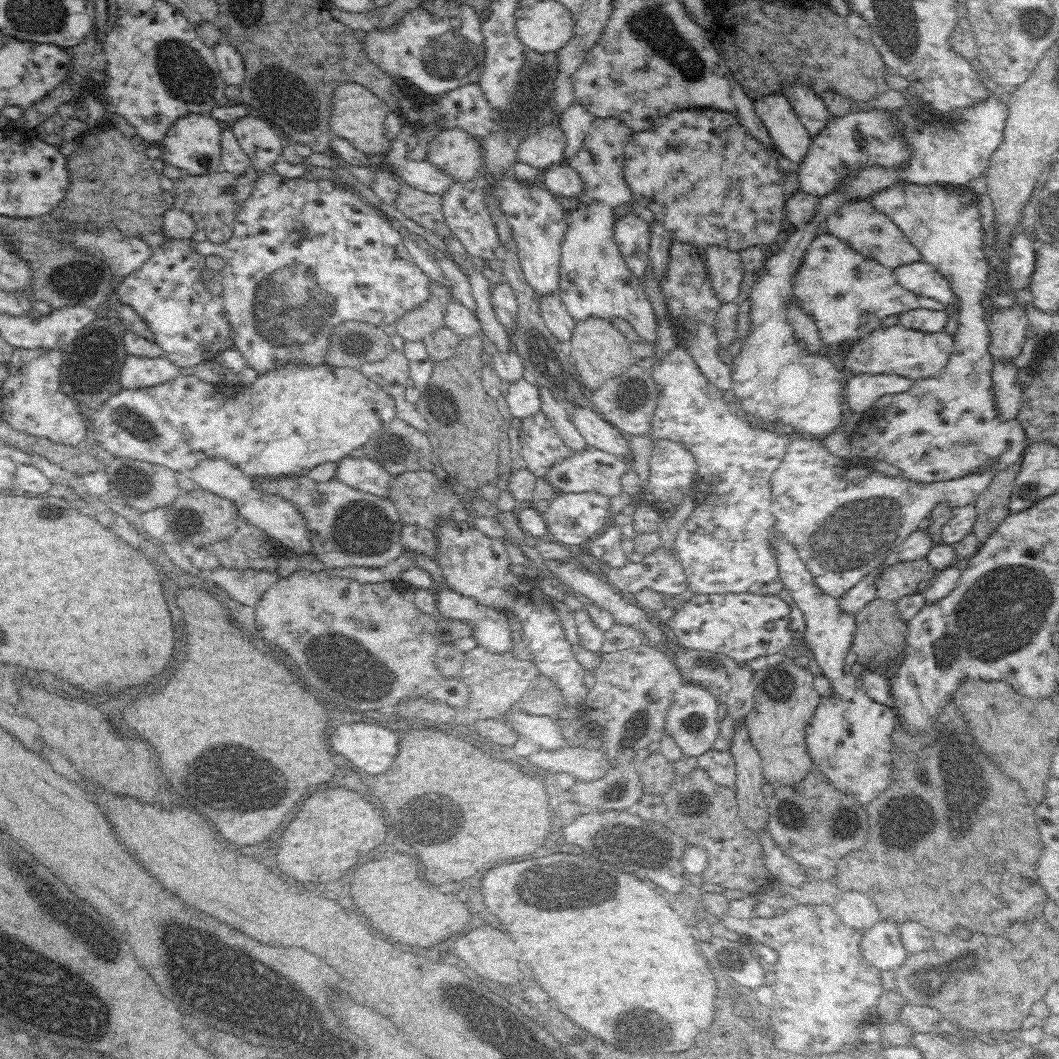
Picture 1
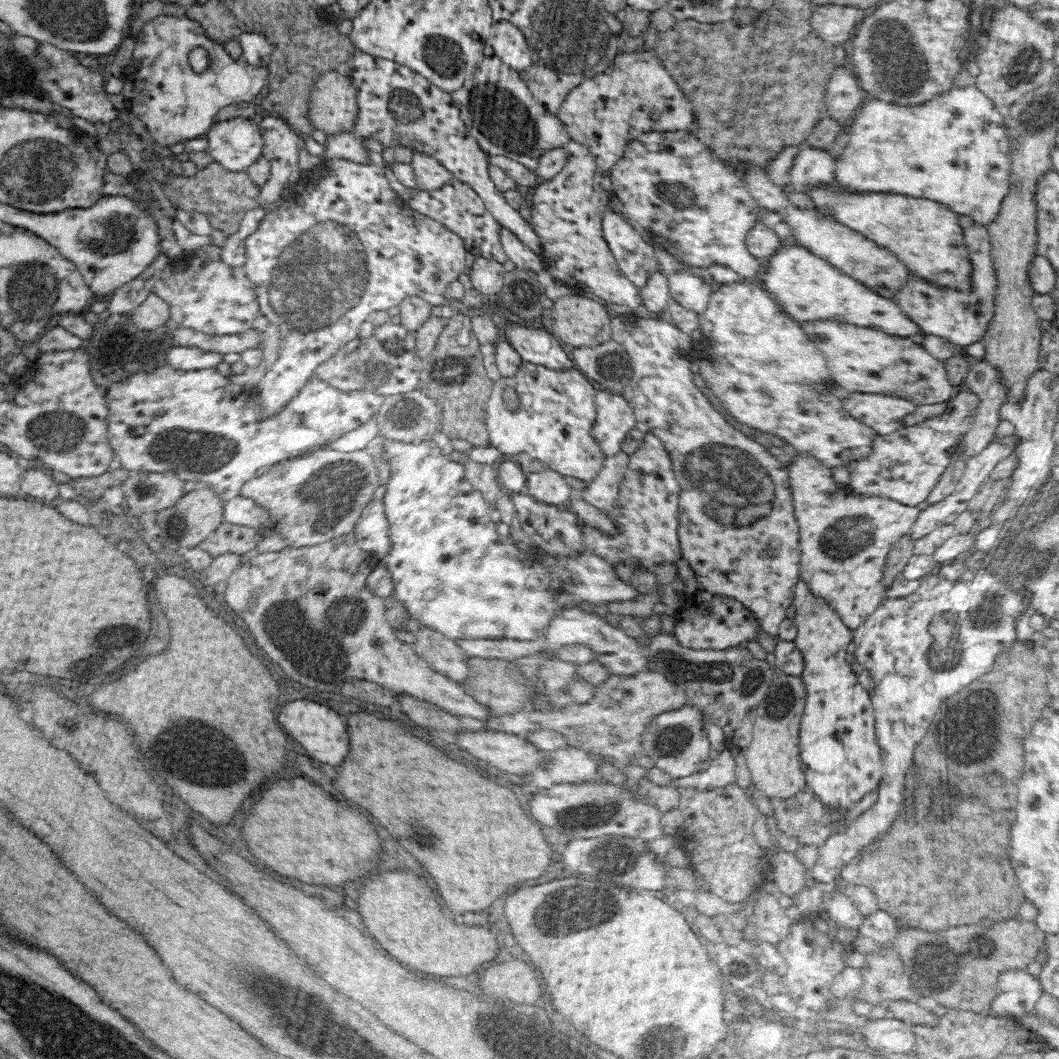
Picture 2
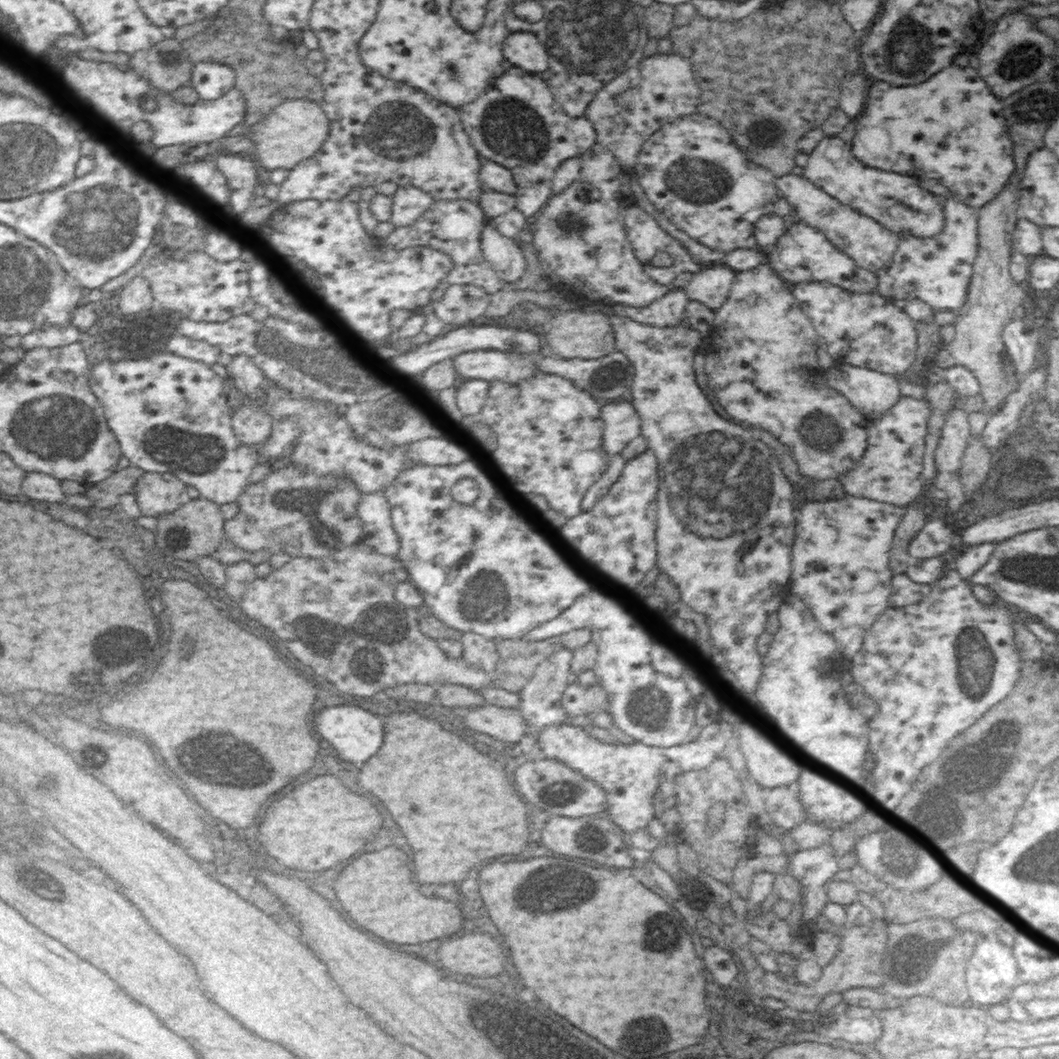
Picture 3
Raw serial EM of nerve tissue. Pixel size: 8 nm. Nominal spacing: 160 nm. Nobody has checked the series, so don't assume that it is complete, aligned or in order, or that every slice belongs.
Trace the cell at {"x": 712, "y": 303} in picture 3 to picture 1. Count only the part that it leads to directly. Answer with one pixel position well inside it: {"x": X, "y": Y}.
{"x": 726, "y": 269}

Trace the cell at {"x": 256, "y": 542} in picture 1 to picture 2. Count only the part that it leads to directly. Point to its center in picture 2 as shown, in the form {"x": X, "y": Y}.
{"x": 226, "y": 539}

